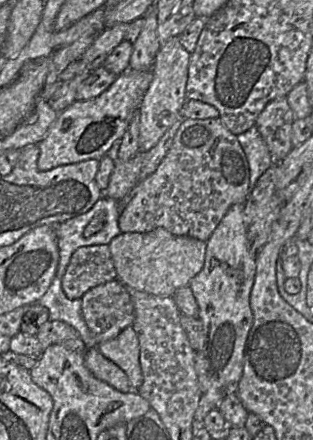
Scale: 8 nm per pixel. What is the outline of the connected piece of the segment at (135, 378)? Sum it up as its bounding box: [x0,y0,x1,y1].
[95,327,142,390]

